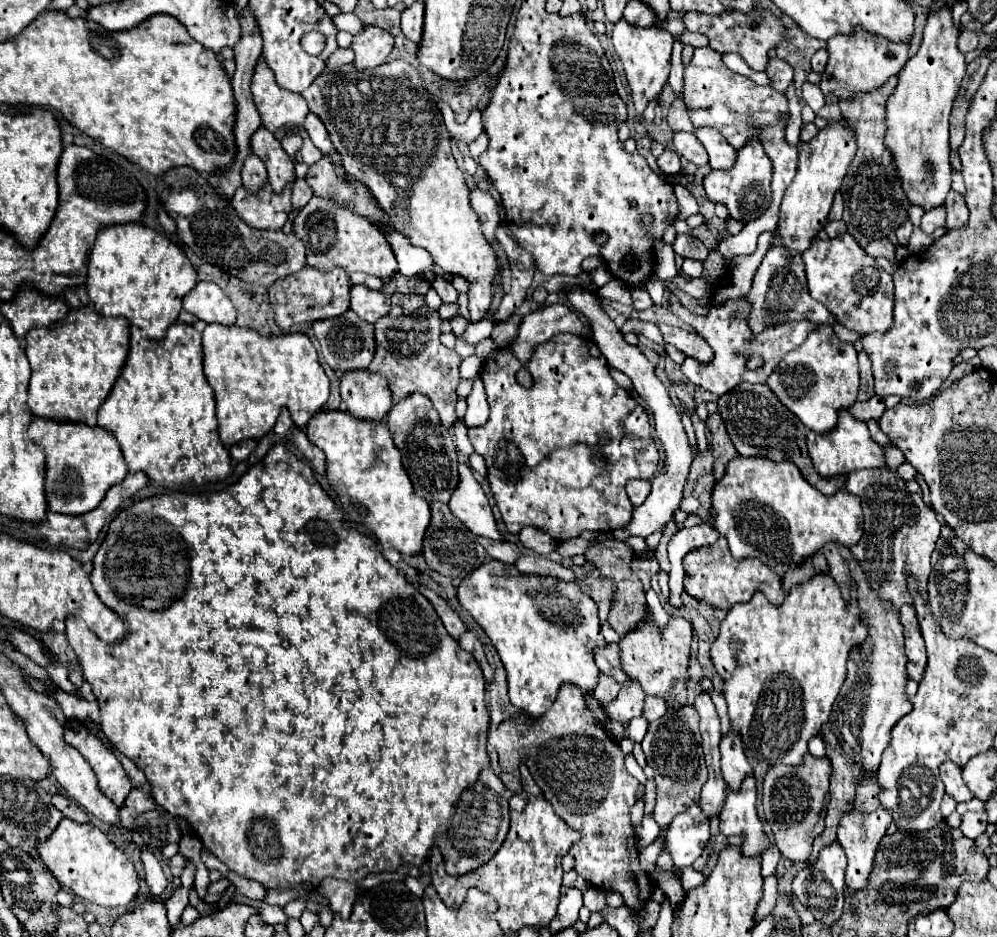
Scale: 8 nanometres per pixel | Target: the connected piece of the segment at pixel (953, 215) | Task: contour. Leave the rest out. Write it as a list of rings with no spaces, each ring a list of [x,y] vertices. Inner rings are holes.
[[[949,191],[947,199],[945,199],[945,209],[947,209],[947,229],[965,227],[965,221],[969,219],[969,209],[965,205],[963,195]]]

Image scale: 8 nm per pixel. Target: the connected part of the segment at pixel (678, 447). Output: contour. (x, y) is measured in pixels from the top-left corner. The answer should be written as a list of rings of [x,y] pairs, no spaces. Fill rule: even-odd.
[[[569,287],[565,289],[567,291],[567,297],[569,301],[573,303],[575,309],[583,311],[583,315],[589,319],[591,327],[593,327],[593,341],[597,343],[599,351],[605,355],[605,359],[609,361],[611,367],[623,371],[631,381],[633,381],[633,387],[635,391],[639,393],[639,397],[643,397],[649,407],[653,409],[653,415],[655,415],[655,431],[657,431],[657,437],[659,437],[659,443],[663,445],[663,451],[665,451],[665,465],[661,469],[659,475],[655,475],[651,479],[651,495],[645,499],[643,505],[635,507],[633,511],[633,519],[631,523],[627,525],[627,529],[619,529],[619,531],[613,531],[613,537],[615,539],[627,539],[631,535],[639,535],[639,537],[647,537],[651,535],[653,531],[665,527],[671,519],[673,519],[673,511],[679,509],[679,503],[681,503],[681,491],[683,491],[683,485],[687,481],[687,473],[689,473],[689,467],[693,463],[693,455],[691,455],[691,447],[687,443],[687,435],[683,431],[683,425],[681,425],[681,415],[677,411],[677,407],[673,405],[667,389],[663,387],[663,383],[655,377],[653,373],[653,363],[635,347],[635,345],[629,345],[625,343],[623,335],[619,333],[619,329],[615,327],[615,323],[607,317],[607,313],[601,309],[599,305],[599,299],[595,293],[583,289],[583,287]]]

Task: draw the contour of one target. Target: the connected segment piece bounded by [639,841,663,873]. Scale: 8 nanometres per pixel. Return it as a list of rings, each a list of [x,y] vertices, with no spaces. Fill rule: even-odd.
[[[653,841],[645,851],[641,851],[641,853],[639,853],[641,867],[643,867],[647,873],[651,873],[651,871],[655,869],[655,861],[657,861],[657,857],[659,857],[659,853],[661,853],[661,851],[663,851],[661,841]]]

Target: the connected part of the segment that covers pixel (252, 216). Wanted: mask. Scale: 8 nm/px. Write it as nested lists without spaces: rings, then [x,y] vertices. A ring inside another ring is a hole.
[[[267,185],[267,189],[263,189],[257,197],[247,197],[245,189],[237,189],[229,203],[249,227],[279,231],[291,211],[291,187],[277,195]]]

